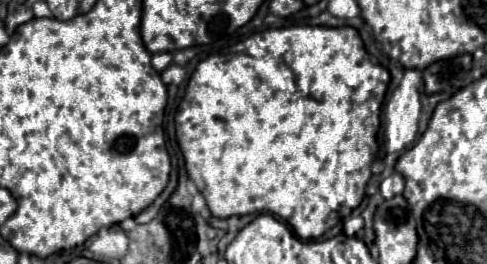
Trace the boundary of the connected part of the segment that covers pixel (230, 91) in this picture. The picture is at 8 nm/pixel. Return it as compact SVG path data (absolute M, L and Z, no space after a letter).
M296 25L258 31L246 41L241 41L200 61L188 81L186 97L182 99L176 113L176 135L178 135L180 151L186 159L188 177L190 179L194 177L194 185L204 195L206 205L214 217L228 219L232 215L248 215L248 213L266 211L284 219L300 239L304 241L318 239L328 229L334 227L336 217L338 221L348 217L352 209L356 209L364 199L364 189L370 179L370 165L378 151L376 133L380 127L380 109L382 109L389 83L388 69L370 61L370 55L364 49L364 43L354 27Z

